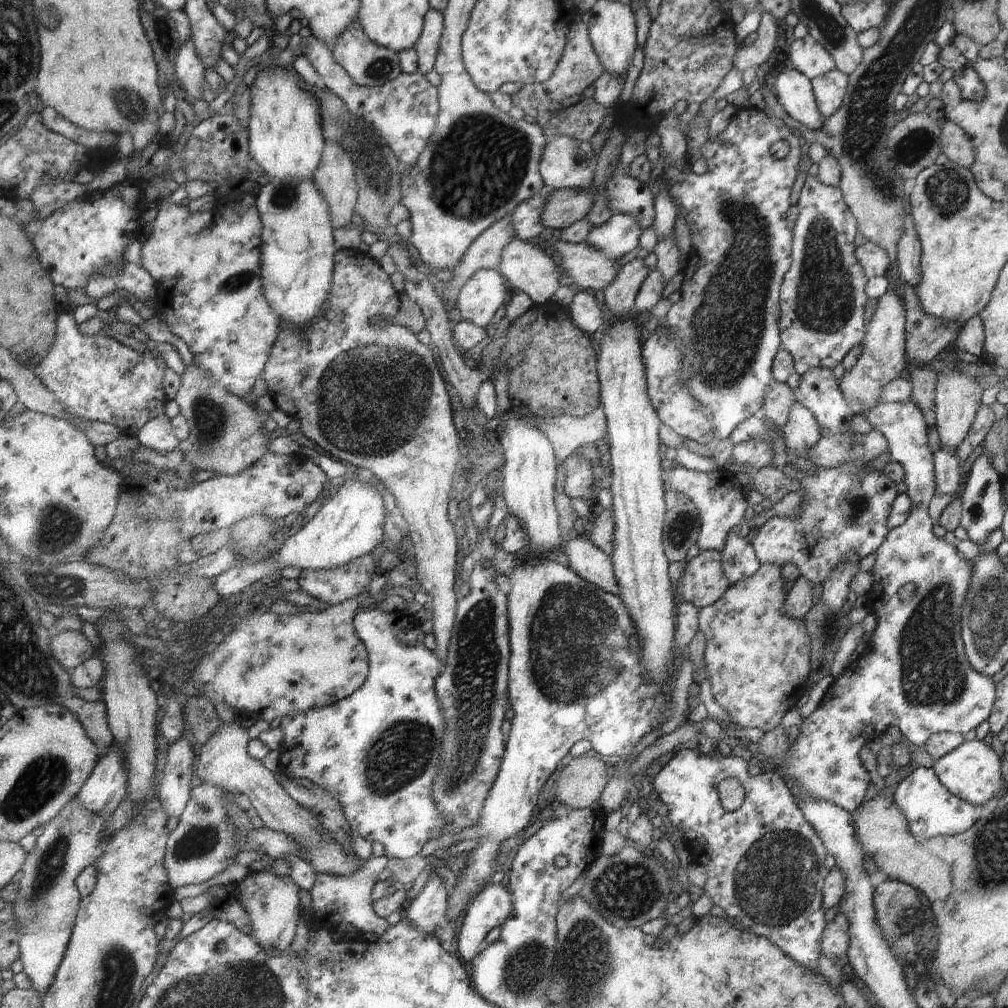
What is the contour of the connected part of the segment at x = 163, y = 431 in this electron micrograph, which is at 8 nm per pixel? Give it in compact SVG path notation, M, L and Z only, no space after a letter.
M166 415L148 422L136 435L141 445L162 454L180 448L180 440L175 434L172 420Z

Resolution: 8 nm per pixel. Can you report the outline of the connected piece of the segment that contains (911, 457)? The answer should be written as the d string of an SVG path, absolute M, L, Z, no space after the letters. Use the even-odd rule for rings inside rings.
M907 400L905 402L894 402L894 403L879 403L871 409L857 408L855 410L857 414L865 418L871 425L872 429L877 430L881 433L886 440L889 448L890 460L898 462L904 472L903 482L906 484L905 494L910 500L910 511L903 524L896 526L895 528L889 529L886 534L885 540L875 549L875 562L871 570L872 579L871 588L867 594L865 594L865 604L868 605L869 611L875 613L876 625L874 627L873 638L869 640L868 644L863 647L861 651L858 651L856 656L847 665L847 668L836 678L824 694L821 702L817 705L813 713L808 715L801 721L798 726L799 734L796 739L791 742L787 753L784 754L784 763L779 765L775 772L781 777L781 780L785 783L789 794L794 798L794 803L797 805L798 799L802 797L808 797L814 801L828 802L834 804L837 808L851 812L855 810L863 800L865 789L870 782L871 775L863 768L861 761L859 760L859 751L866 742L873 737L879 736L883 731L887 731L889 727L895 727L899 729L899 732L903 734L907 742L913 746L921 746L924 742L933 734L945 731L948 733L959 733L965 734L972 728L979 726L983 720L989 716L994 698L996 685L990 678L975 672L969 666L966 661L966 656L963 654L962 640L960 637L960 608L963 606L970 582L972 581L972 562L966 559L960 552L955 548L955 545L949 544L943 541L941 538L937 538L932 533L934 521L929 517L927 513L927 505L929 499L934 494L934 468L932 467L932 453L927 447L926 437L926 424L924 423L921 411L917 408L917 405Z

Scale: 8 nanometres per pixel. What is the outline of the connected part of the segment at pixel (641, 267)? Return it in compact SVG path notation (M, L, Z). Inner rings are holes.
M634 258L622 266L616 281L605 292L607 309L615 316L625 316L636 308L636 298L644 280L649 276L647 264Z

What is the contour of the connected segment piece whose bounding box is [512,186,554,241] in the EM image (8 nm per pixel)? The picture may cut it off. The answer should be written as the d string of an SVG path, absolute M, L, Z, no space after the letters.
M545 186L541 193L534 194L531 199L527 199L516 208L512 219L517 238L528 241L535 238L535 236L539 236L546 229L542 217L544 216L548 197L553 192L553 188Z

